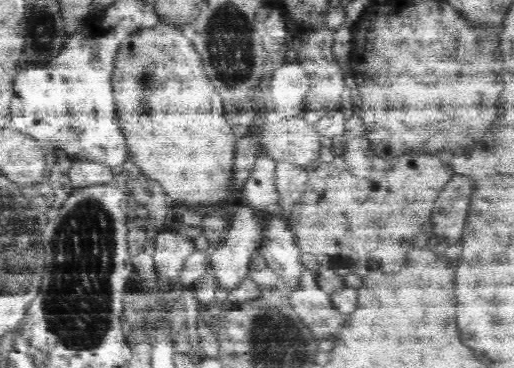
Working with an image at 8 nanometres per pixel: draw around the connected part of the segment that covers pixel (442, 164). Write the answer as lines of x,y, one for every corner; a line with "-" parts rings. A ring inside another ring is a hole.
367,129
365,141
347,139
343,153
334,157
335,161
341,161
339,165
313,160
306,166
308,182
289,219
300,251
349,261
360,272
399,269
404,253
410,248
407,245
415,241
415,233
432,215
435,197
454,171
450,159
443,161
431,149
379,155
374,146
371,147
371,131

